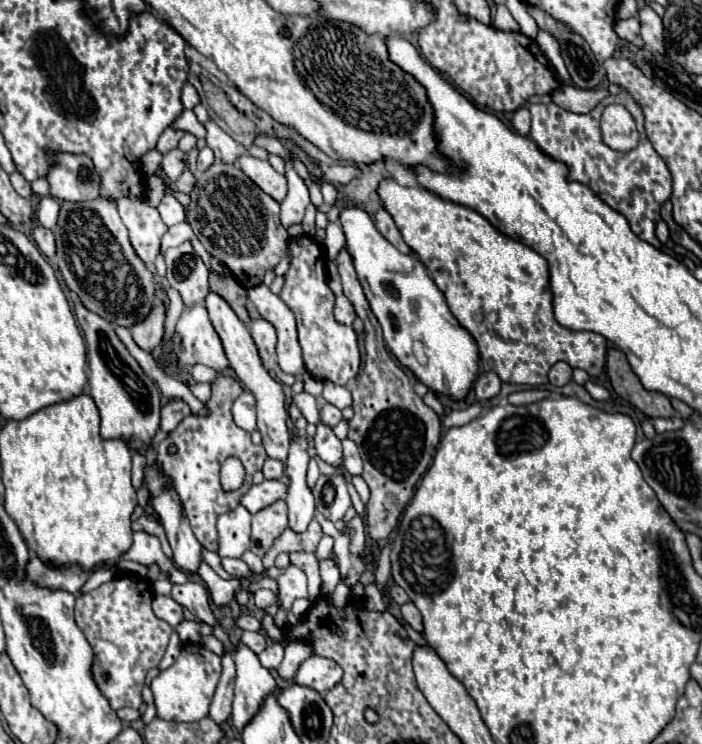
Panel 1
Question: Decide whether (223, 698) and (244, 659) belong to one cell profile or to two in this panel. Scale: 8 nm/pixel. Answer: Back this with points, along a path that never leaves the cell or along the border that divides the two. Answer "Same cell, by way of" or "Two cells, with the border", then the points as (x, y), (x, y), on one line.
Two cells, with the border (229, 723), (229, 720), (232, 715), (232, 704), (234, 699), (234, 690), (236, 683), (236, 665), (232, 654)

